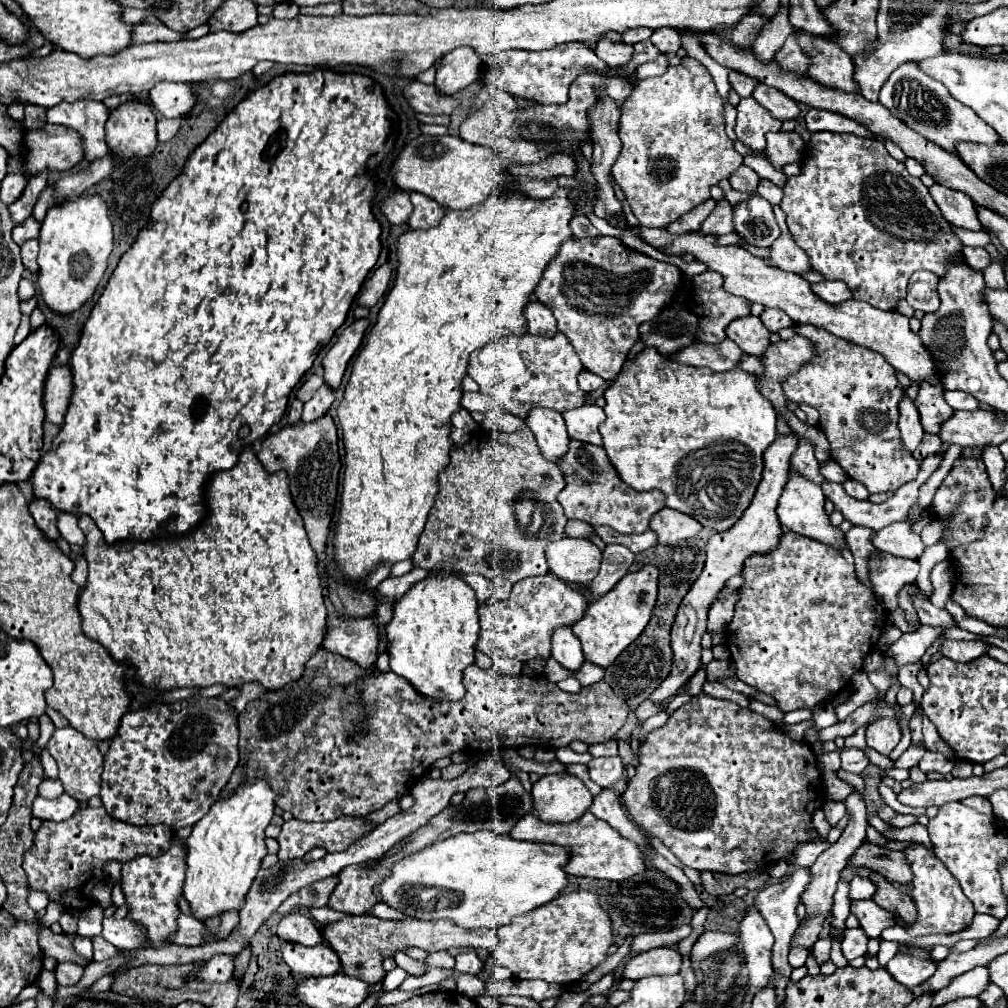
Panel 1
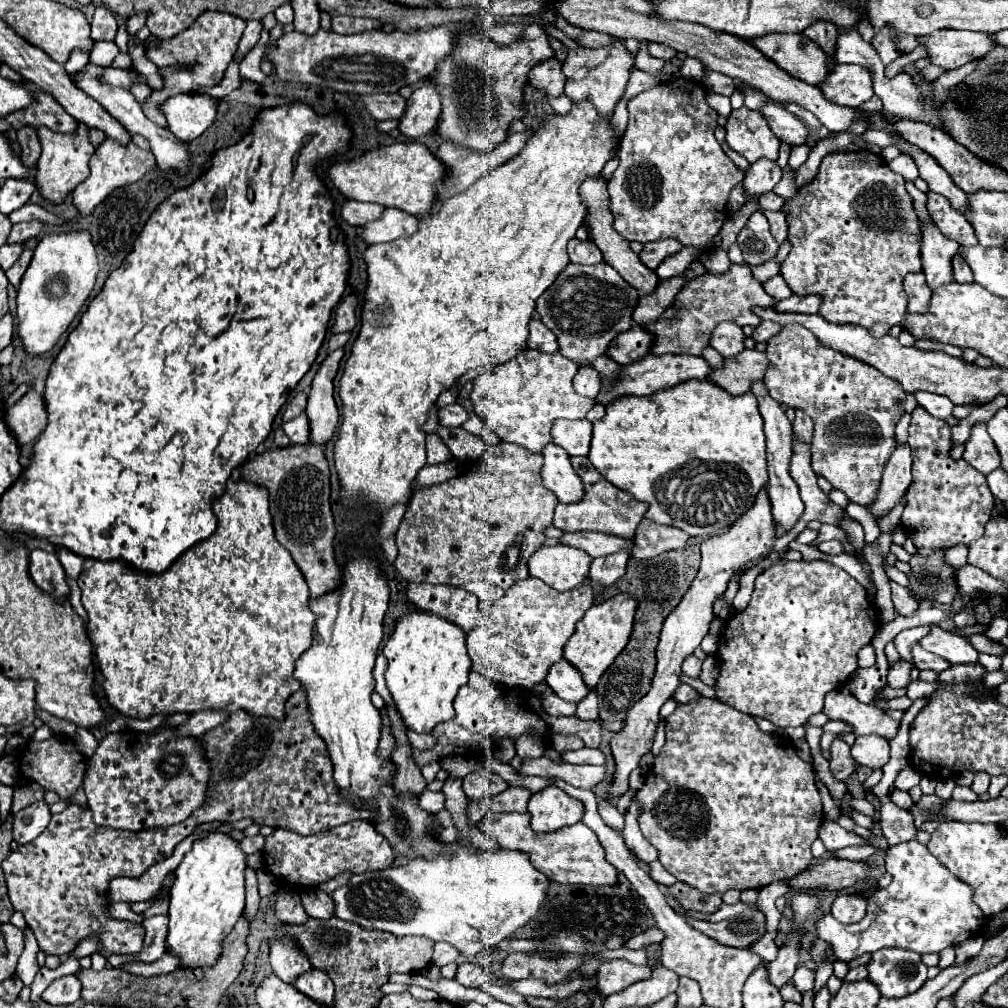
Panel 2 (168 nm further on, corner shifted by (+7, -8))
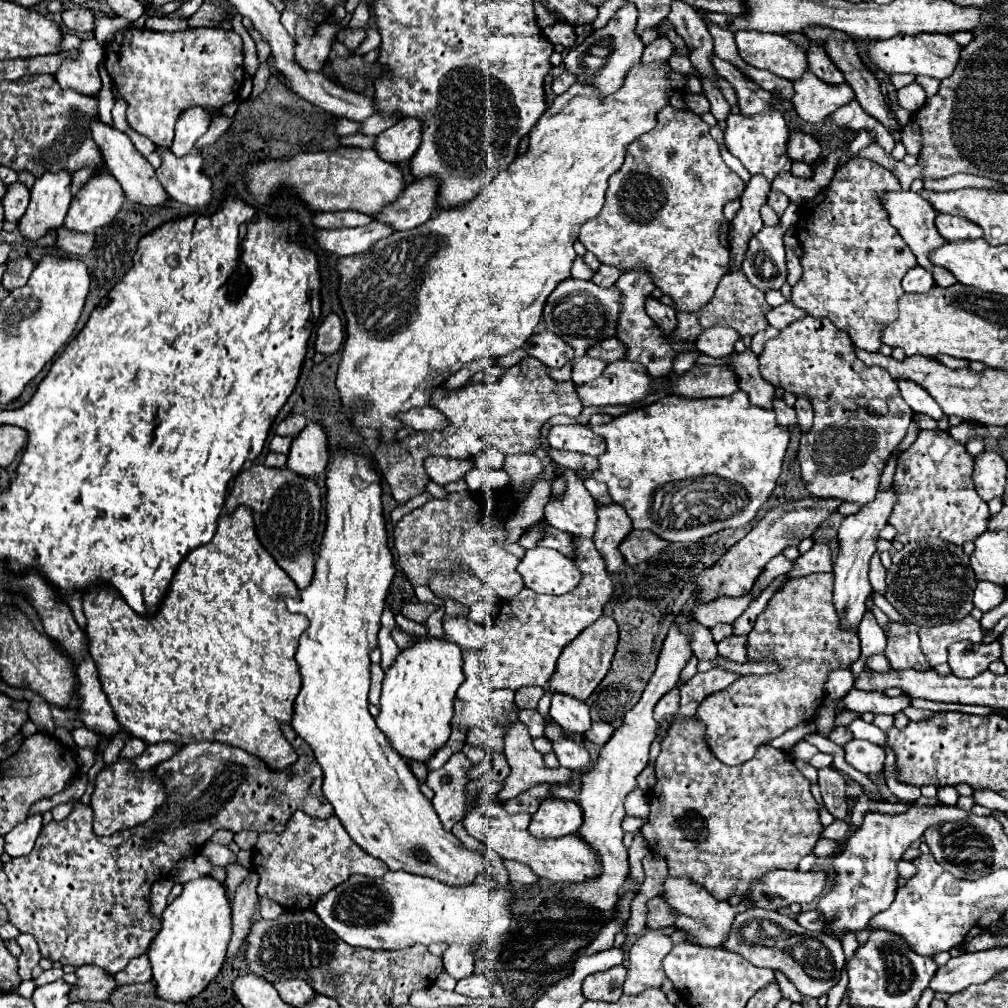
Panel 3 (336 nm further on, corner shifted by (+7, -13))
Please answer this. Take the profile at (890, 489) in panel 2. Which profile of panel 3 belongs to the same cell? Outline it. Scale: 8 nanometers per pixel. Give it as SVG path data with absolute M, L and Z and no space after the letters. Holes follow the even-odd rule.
M888 487L884 491L878 491L876 499L868 505L864 505L856 515L850 515L842 521L838 529L838 539L840 539L840 553L838 559L834 561L834 605L840 611L842 623L850 627L858 627L862 621L862 615L866 611L866 597L872 593L870 581L868 581L868 563L876 551L876 541L878 533L882 527L886 527L888 517L898 501L896 487Z

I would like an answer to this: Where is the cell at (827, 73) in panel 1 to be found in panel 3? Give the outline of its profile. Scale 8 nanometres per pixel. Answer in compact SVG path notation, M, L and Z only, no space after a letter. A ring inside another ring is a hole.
M740 31L734 37L740 57L756 69L766 69L788 81L800 79L808 69L806 49L788 37L758 31Z

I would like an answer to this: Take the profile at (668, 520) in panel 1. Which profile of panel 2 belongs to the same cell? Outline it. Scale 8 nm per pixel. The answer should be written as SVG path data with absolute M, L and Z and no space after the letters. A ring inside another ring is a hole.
M644 518L638 528L636 528L636 536L634 536L634 548L632 548L632 556L638 560L644 558L654 558L662 552L668 550L678 550L684 548L688 542L688 534L684 534L678 528L672 526L662 526L656 524L648 518Z

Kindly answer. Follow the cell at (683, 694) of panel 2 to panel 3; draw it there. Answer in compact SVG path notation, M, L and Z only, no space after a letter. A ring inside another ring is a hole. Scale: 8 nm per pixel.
M674 687L672 691L668 691L668 693L658 701L658 705L656 705L656 709L654 709L656 721L660 721L660 719L664 719L664 717L676 715L678 707L680 707L680 695L678 695L678 687Z

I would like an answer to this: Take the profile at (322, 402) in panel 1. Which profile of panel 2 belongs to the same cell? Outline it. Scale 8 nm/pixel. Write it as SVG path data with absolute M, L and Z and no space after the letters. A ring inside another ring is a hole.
M300 414L298 418L294 418L290 422L284 422L282 424L282 430L290 438L292 444L306 444L308 442L308 434L310 434L306 414Z

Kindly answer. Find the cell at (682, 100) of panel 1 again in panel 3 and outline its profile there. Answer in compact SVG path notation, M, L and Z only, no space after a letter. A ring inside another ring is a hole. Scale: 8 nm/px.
M666 105L658 111L656 119L658 123L650 133L644 133L628 145L624 165L610 177L604 209L598 217L584 223L578 239L606 265L616 265L622 271L632 267L648 269L656 287L676 301L676 311L696 311L712 299L720 275L726 273L730 257L730 223L722 209L728 201L742 195L744 181L724 163L720 147L710 137L710 127L700 115Z

